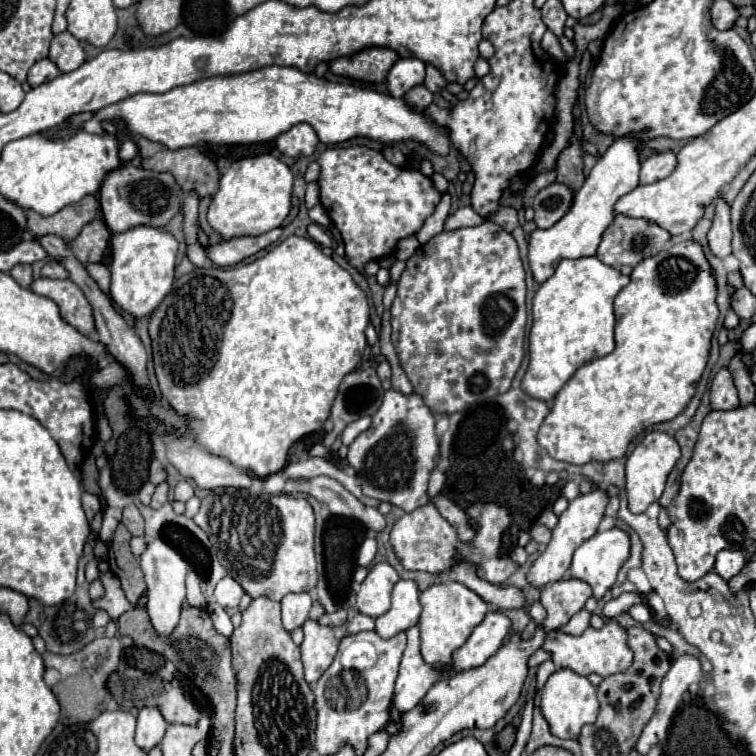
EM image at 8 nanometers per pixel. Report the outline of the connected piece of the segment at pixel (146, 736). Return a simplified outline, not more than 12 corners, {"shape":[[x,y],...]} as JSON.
{"shape":[[156,707],[140,709],[136,745],[148,753],[168,723]]}

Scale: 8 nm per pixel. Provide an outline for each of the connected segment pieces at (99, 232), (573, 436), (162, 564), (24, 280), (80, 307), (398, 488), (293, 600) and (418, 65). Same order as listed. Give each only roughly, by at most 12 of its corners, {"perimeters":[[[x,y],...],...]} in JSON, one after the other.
{"perimeters":[[[96,217],[70,243],[82,263],[100,263],[112,233]],[[696,241],[642,261],[616,347],[538,429],[552,459],[624,457],[704,373],[716,281]],[[162,539],[140,555],[148,615],[170,637],[186,601],[188,563]],[[14,265],[10,275],[18,285],[32,283],[30,265]],[[36,279],[30,289],[50,297],[66,323],[96,333],[92,305],[70,279]],[[390,387],[342,433],[362,493],[414,511],[438,459],[434,413]],[[308,593],[282,599],[282,623],[288,631],[302,627],[312,607]],[[398,59],[386,77],[394,97],[404,97],[426,77],[424,61]]]}

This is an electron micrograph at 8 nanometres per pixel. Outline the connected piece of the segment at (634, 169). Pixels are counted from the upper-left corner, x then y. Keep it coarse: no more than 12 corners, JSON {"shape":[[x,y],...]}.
{"shape":[[638,137],[616,139],[570,211],[530,235],[538,285],[596,253],[618,197],[638,187]]}

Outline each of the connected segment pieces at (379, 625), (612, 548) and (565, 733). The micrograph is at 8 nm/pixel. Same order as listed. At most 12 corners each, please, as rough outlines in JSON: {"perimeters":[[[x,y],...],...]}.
{"perimeters":[[[400,579],[392,607],[376,619],[376,633],[390,639],[418,623],[420,589]],[[618,527],[584,541],[572,577],[592,585],[596,601],[630,557]],[[570,669],[542,689],[550,733],[576,739],[598,717],[596,687]]]}

